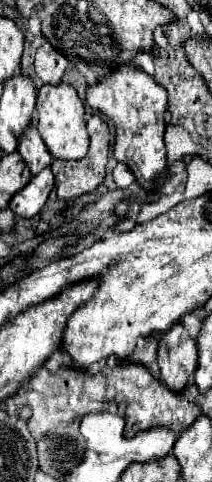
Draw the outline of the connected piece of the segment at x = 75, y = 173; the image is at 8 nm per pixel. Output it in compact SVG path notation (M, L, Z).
M93 114L87 120L87 132L91 136L91 146L85 158L77 162L53 160L51 164L59 198L75 198L93 192L105 180L109 156L109 126L101 120L99 114Z

